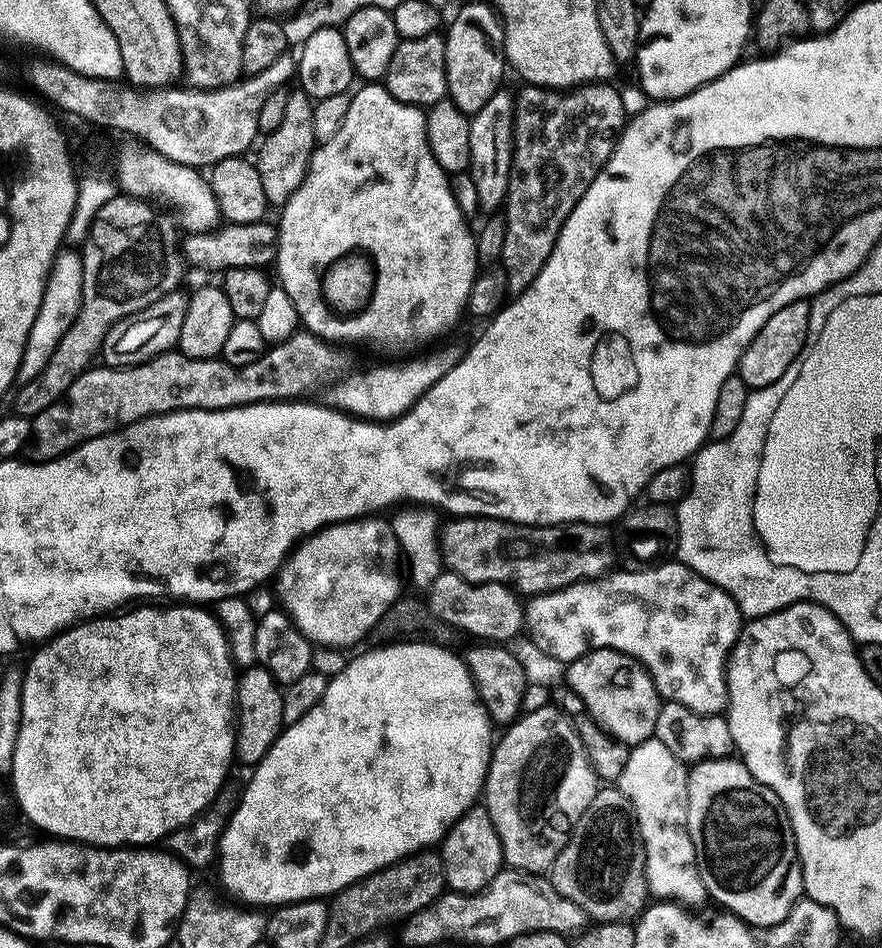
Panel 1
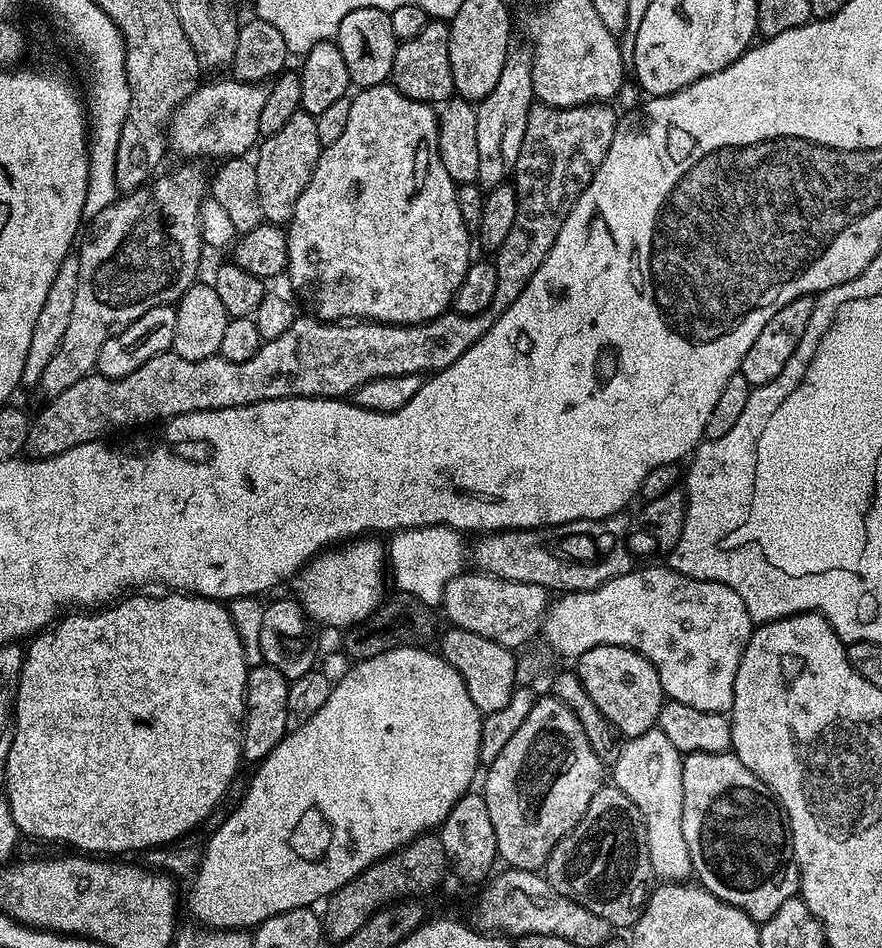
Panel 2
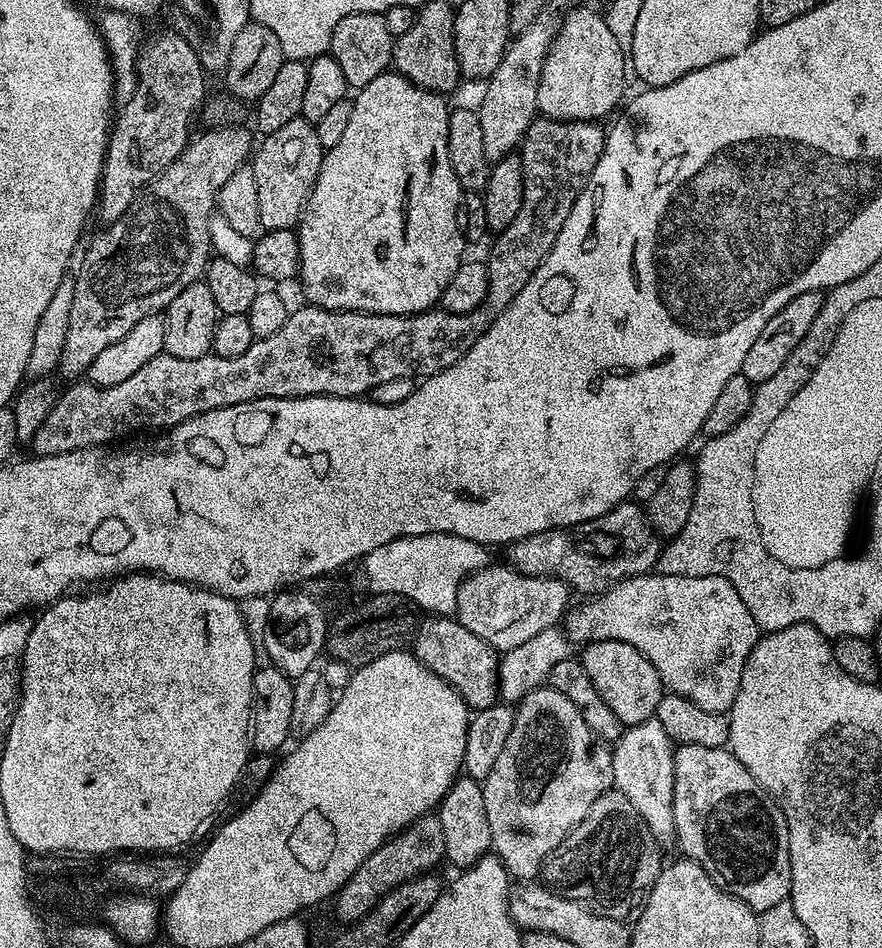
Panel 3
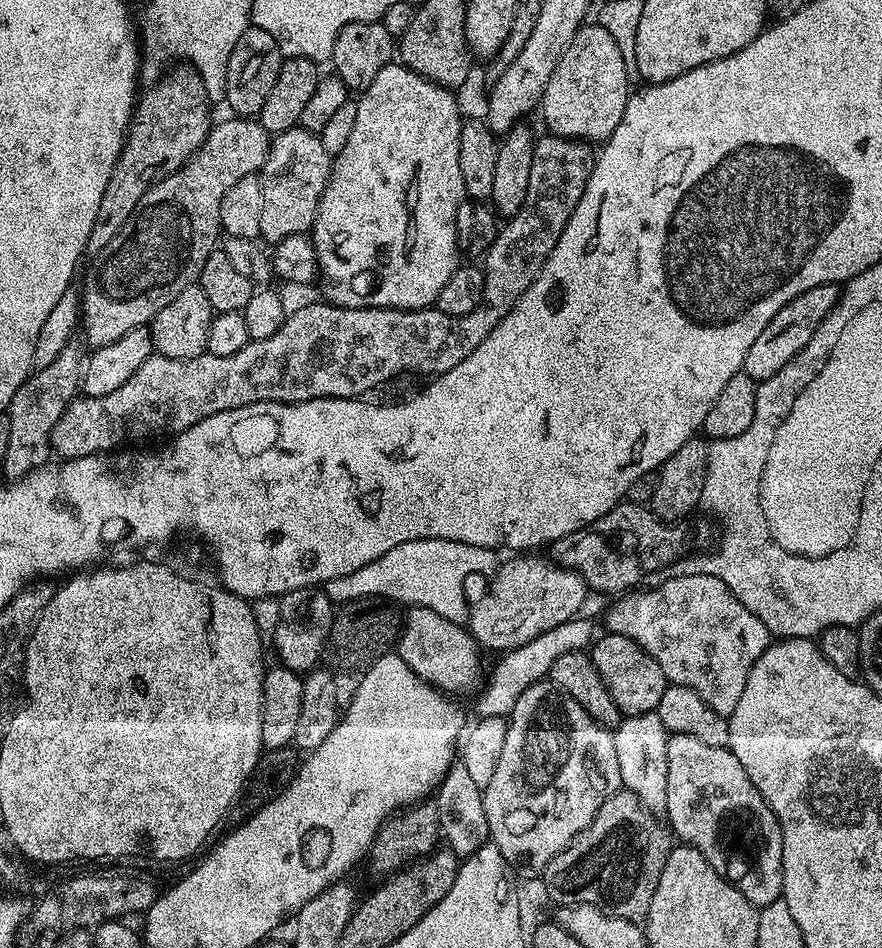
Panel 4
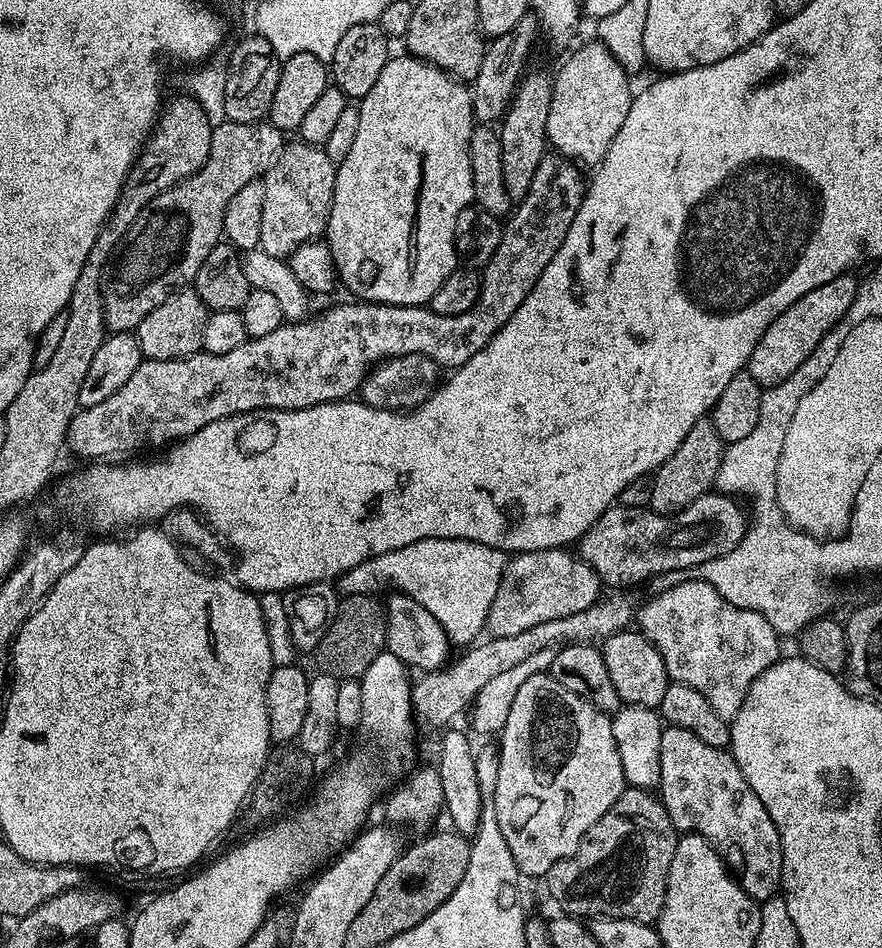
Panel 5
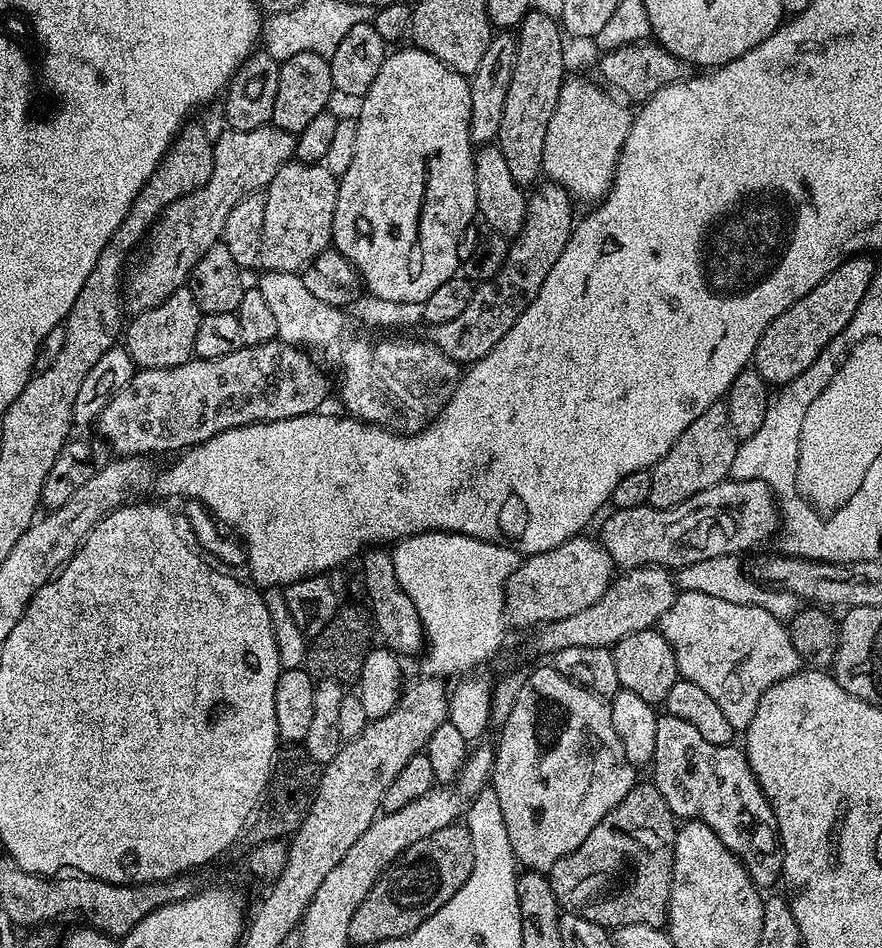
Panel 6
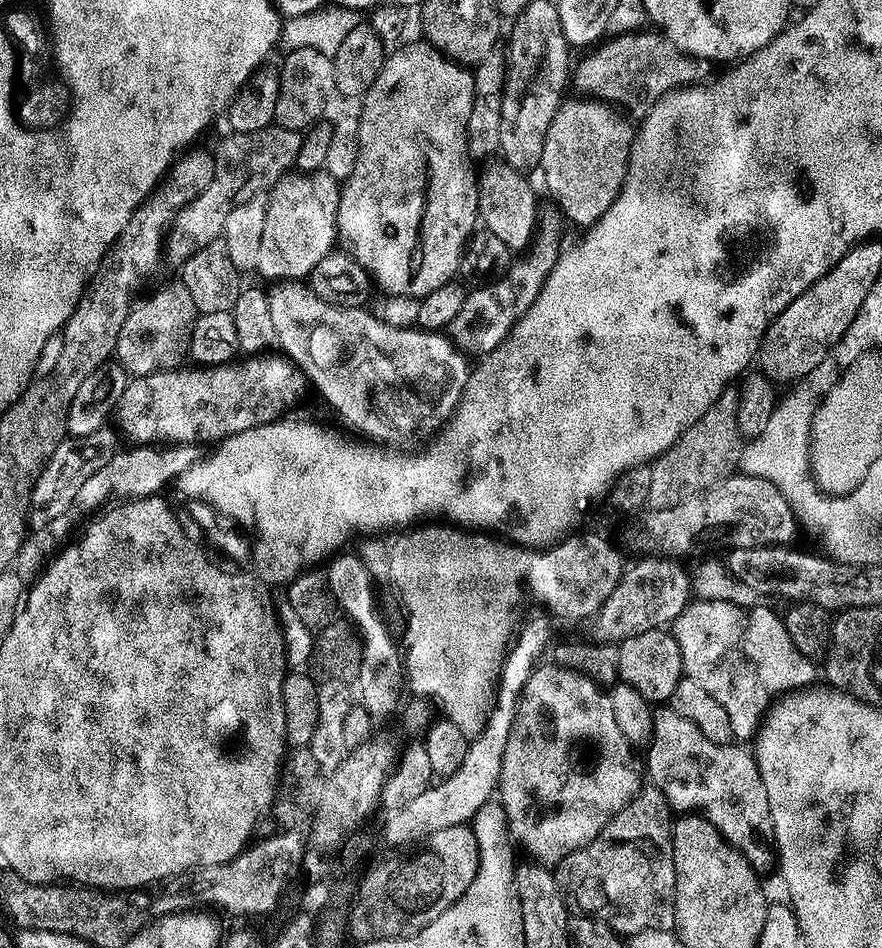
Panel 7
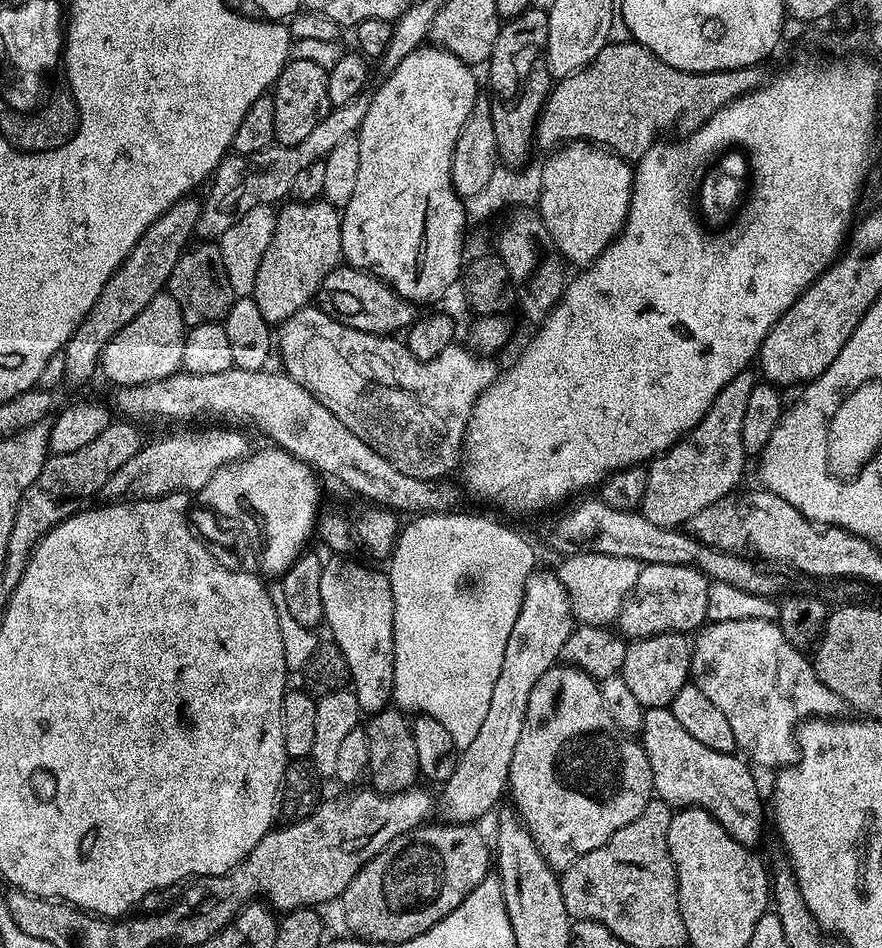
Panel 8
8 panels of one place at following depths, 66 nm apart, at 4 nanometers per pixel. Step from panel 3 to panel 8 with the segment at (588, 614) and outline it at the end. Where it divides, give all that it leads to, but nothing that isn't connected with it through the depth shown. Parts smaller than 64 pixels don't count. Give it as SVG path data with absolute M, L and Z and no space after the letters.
M740 616L737 620L716 620L713 624L705 623L695 636L691 649L691 679L696 688L702 690L702 694L706 694L706 698L710 698L710 702L722 710L722 714L726 714L726 719L734 729L737 749L753 765L761 764L764 768L776 770L785 762L795 761L798 755L795 734L801 721L808 717L836 718L843 713L840 711L845 711L844 699L817 678L811 659L807 655L803 656L800 653L803 651L788 641L775 619Z

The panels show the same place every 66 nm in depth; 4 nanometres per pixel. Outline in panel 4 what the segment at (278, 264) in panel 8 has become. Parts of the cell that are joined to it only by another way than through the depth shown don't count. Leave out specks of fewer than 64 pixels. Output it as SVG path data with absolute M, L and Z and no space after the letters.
M299 126L275 133L268 146L268 157L258 173L262 182L263 239L278 242L290 234L307 233L316 221L320 199L332 173L333 157L322 146L319 135Z

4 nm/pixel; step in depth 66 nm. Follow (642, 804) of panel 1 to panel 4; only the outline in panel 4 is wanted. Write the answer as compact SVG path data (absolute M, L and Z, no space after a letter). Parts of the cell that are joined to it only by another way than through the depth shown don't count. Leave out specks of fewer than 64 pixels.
M656 711L624 716L612 732L614 750L618 750L621 785L627 791L638 794L641 802L657 814L663 813L666 806L666 742L669 735Z

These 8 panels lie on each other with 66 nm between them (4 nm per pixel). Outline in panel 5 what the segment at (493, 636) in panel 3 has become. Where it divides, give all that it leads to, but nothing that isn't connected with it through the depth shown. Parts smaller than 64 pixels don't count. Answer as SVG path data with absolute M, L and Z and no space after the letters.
M562 547L521 552L504 565L498 594L494 594L494 602L488 611L486 628L492 636L522 634L522 630L530 630L541 622L570 618L570 614L586 610L601 596L602 585L596 571L575 551Z

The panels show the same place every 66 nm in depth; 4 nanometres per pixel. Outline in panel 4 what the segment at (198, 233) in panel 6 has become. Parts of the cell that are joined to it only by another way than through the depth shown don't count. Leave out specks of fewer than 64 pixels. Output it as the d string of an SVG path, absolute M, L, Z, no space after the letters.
M231 118L213 123L206 142L191 156L177 172L165 180L152 185L146 194L142 194L140 204L132 211L132 217L106 242L102 251L91 257L92 265L84 276L84 288L80 298L82 334L88 339L87 347L95 350L118 342L122 334L135 328L145 327L175 296L182 294L186 286L197 283L206 258L217 251L218 241L222 236L220 226L220 207L226 190L243 176L255 176L268 157L270 134L256 118Z

